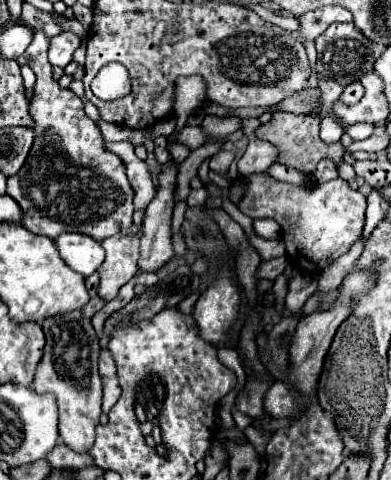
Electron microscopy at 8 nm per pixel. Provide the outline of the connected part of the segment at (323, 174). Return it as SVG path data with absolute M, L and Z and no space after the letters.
M321 160L319 164L317 164L317 170L315 170L315 180L321 184L321 182L327 182L327 180L333 180L333 178L337 178L339 174L337 174L337 168L335 168L335 164L331 162L331 160Z

